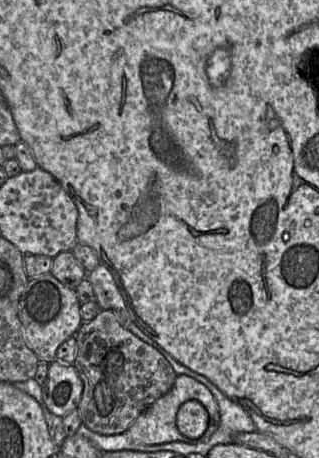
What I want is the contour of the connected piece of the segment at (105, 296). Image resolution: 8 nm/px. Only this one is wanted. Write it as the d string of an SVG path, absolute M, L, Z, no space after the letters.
M100 262L92 271L87 273L87 279L92 284L100 308L112 311L118 322L129 330L128 327L133 321L110 269Z

